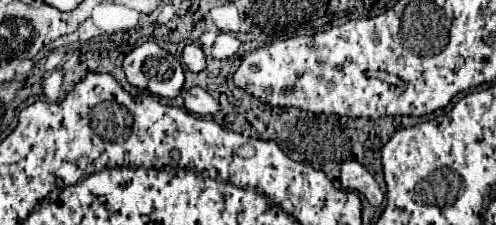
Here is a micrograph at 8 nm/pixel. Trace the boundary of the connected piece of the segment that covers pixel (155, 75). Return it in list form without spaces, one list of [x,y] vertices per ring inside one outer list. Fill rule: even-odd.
[[[146,41],[128,53],[122,67],[128,83],[148,89],[154,95],[174,99],[184,89],[182,63],[154,41]]]

